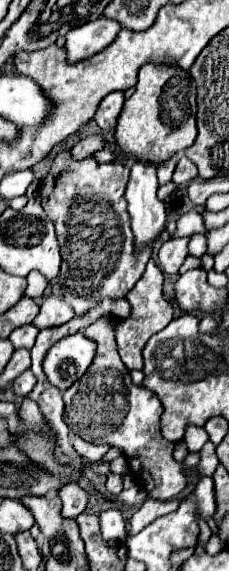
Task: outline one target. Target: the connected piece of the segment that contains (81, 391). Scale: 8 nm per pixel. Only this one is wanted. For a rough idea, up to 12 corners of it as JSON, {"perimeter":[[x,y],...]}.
{"perimeter":[[114,316],[84,330],[96,358],[64,390],[64,422],[120,448],[154,500],[186,488],[160,400],[132,384]]}

